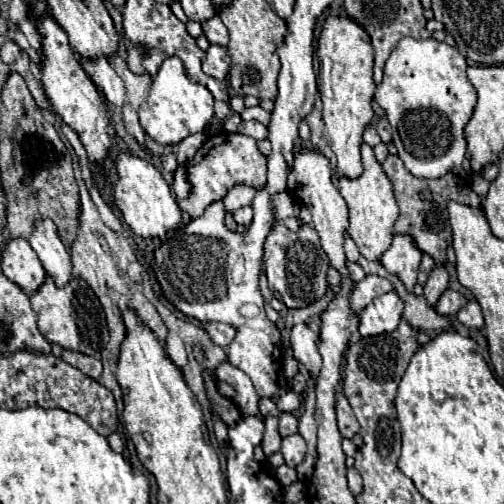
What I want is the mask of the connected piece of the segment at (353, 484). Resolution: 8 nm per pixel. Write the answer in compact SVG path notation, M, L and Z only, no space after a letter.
M354 467L347 470L347 480L350 491L352 491L354 495L360 495L363 491L363 480Z

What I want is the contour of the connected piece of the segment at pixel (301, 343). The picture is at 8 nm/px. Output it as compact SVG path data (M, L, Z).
M306 323L294 325L292 333L290 333L290 343L294 349L294 357L298 363L302 363L302 367L316 379L322 367L322 357L318 353L318 335L314 331L310 331L310 327Z

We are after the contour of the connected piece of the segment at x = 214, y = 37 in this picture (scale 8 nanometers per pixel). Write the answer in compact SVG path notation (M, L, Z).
M214 15L210 21L206 21L202 25L202 29L204 29L204 37L212 45L222 45L222 47L228 45L228 29L224 27L224 23L222 23L222 19L218 15Z

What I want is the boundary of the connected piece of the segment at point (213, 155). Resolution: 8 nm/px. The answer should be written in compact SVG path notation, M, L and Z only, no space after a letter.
M218 131L216 135L210 135L198 153L186 163L186 175L192 185L190 195L180 199L178 205L186 215L200 217L210 203L224 199L226 193L238 183L260 189L266 183L266 157L258 151L256 139L240 133Z

